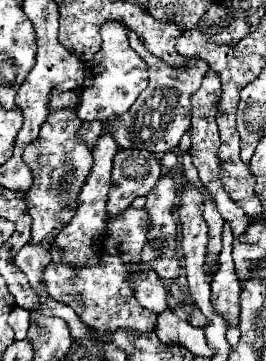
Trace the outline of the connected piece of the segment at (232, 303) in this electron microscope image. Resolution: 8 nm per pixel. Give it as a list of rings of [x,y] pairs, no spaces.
[[[225,222],[225,226],[223,226],[223,250],[219,254],[219,270],[213,274],[210,286],[212,292],[218,292],[215,310],[227,320],[227,324],[237,326],[241,309],[241,284],[235,276],[235,266],[233,266],[233,258],[231,258],[231,244],[233,244],[233,232],[231,232],[229,222]]]

